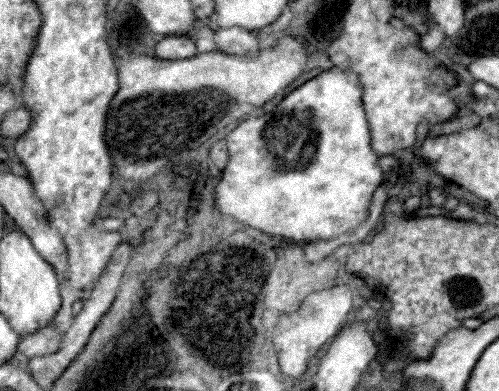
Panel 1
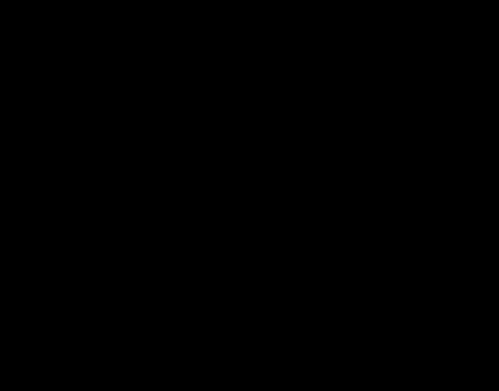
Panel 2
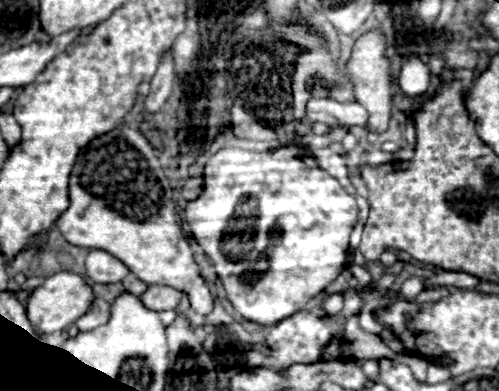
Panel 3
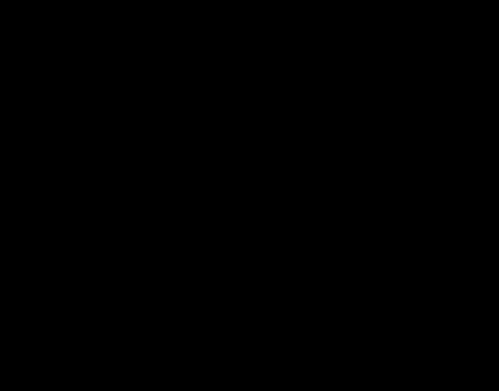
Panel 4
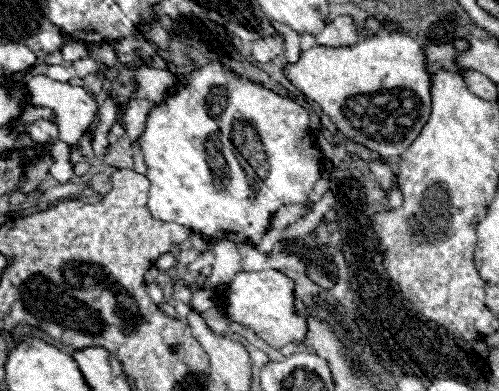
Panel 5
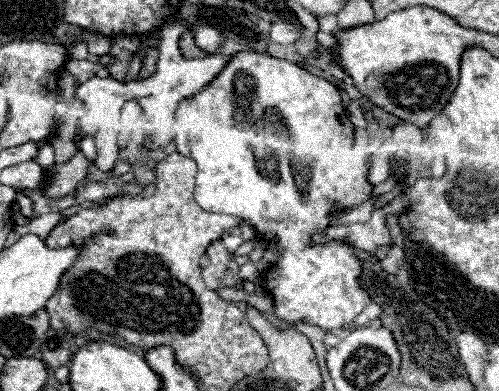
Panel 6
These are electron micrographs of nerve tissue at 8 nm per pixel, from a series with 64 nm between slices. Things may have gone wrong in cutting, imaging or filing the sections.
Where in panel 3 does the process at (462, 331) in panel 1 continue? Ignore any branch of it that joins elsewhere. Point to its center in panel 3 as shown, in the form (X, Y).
(497, 96)

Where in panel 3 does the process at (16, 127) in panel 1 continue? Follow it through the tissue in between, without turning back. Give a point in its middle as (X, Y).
(10, 129)

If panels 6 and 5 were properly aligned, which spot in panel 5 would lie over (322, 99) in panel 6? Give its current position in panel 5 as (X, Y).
(295, 123)

